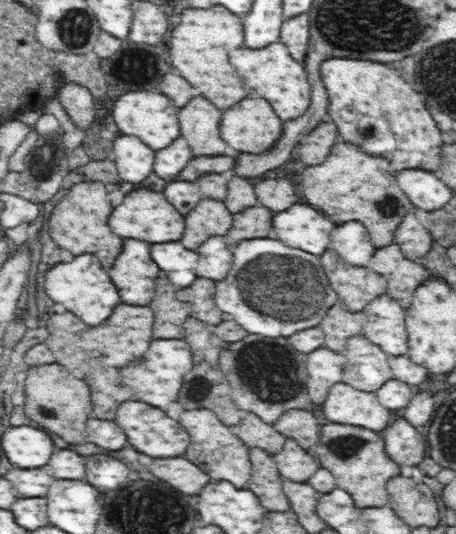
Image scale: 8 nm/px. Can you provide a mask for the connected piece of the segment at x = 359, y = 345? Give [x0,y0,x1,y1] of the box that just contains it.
[344,335,393,392]

